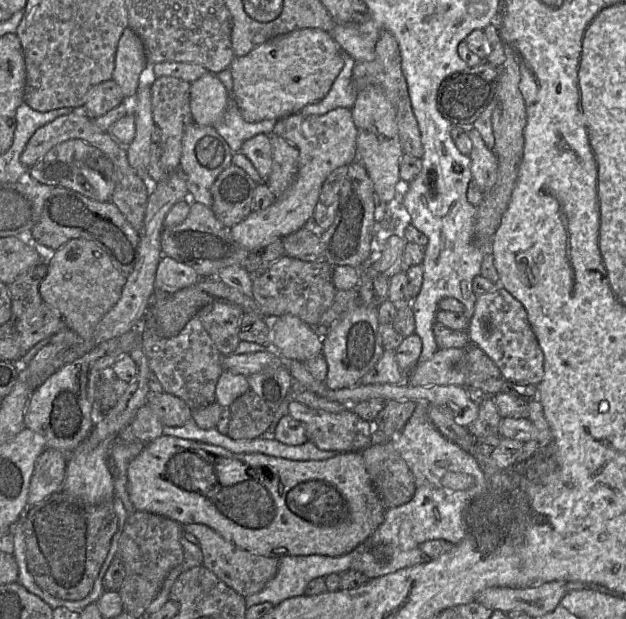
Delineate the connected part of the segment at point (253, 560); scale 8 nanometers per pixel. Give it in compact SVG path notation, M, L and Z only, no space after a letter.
M204 524L183 525L183 529L197 538L203 553L203 566L243 597L260 592L277 573L279 556L265 557L241 549Z

